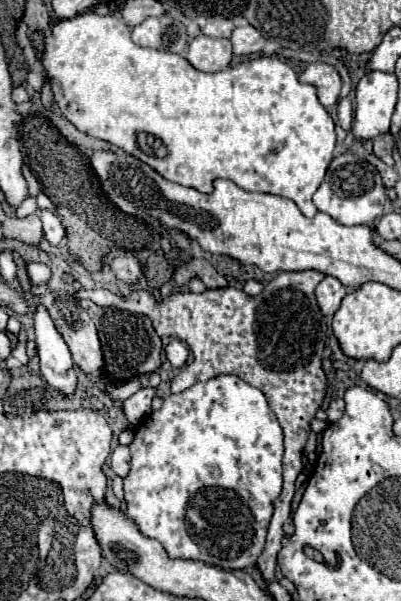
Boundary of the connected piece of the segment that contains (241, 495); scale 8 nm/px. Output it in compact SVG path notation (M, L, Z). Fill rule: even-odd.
M225 374L225 376L215 376L207 382L199 382L181 394L171 394L163 400L161 410L153 412L141 424L141 428L135 432L135 438L129 444L129 448L131 448L133 460L131 460L131 472L123 480L125 482L125 502L127 502L125 512L129 518L135 520L135 524L139 526L139 530L145 536L155 538L163 544L169 558L201 560L201 562L207 562L207 564L213 564L213 566L219 566L225 570L245 570L257 562L257 558L265 546L267 526L269 526L269 520L273 514L273 500L281 492L281 458L283 458L283 430L281 430L275 414L267 406L267 400L261 390L257 390L255 386L249 386L247 382L243 382L237 376Z

